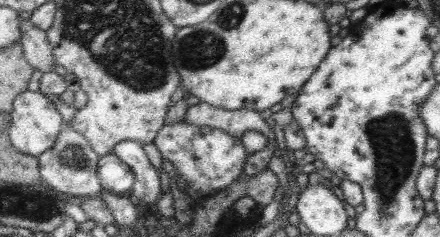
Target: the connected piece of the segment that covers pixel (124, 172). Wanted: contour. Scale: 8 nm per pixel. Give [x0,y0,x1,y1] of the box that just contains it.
[98,153,135,193]

